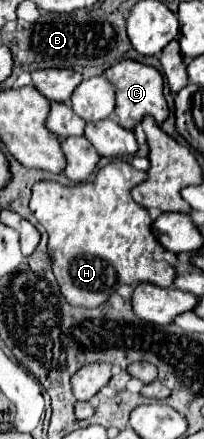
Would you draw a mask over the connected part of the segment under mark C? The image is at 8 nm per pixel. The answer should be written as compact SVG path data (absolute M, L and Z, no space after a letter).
M122 60L114 66L110 66L108 70L104 70L104 76L116 88L114 118L122 128L132 130L146 114L150 114L158 124L168 118L168 106L166 106L166 100L162 96L162 74L156 68L134 62L134 60Z

